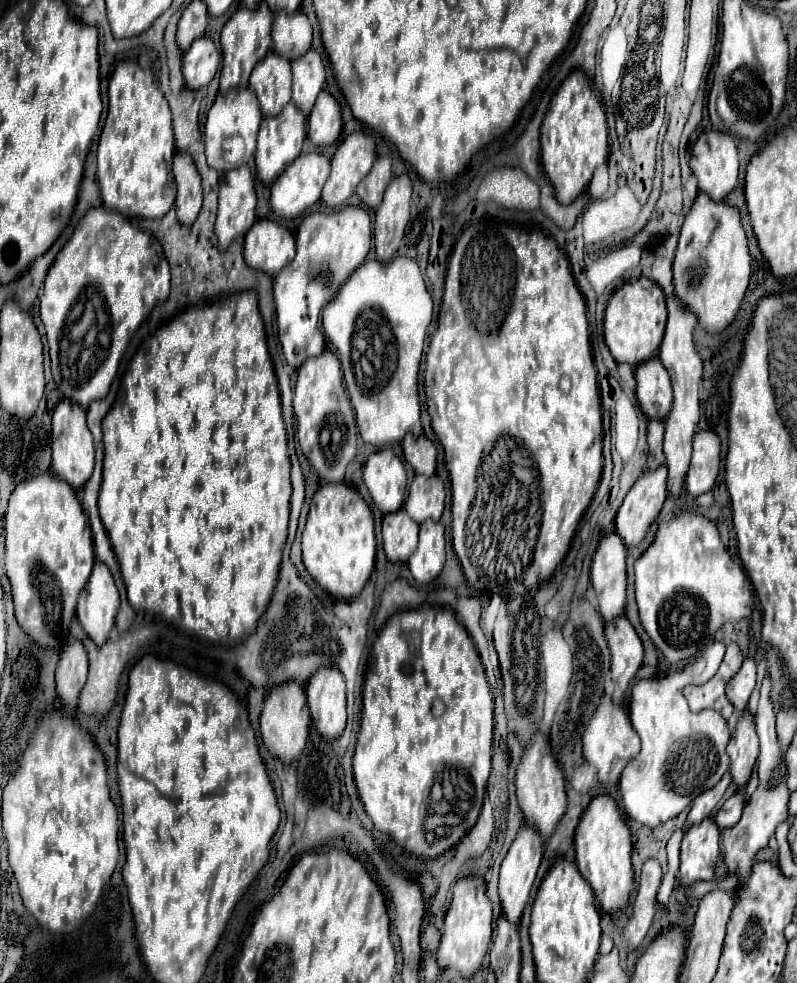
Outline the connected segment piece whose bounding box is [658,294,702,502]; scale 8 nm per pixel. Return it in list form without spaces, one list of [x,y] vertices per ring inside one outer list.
[[[668,296],[668,324],[666,334],[660,344],[660,362],[668,370],[674,386],[674,408],[670,416],[666,418],[666,434],[664,434],[664,454],[666,454],[666,466],[668,466],[668,492],[678,502],[686,494],[686,476],[690,468],[692,458],[692,438],[696,432],[696,426],[700,422],[700,378],[702,378],[702,360],[696,352],[696,346],[692,342],[692,332],[696,326],[694,314],[690,310],[682,308],[676,296]]]

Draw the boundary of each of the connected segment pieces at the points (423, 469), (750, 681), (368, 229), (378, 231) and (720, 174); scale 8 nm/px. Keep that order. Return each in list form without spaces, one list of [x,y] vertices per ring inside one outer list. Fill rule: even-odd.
[[[406,434],[406,438],[402,440],[402,448],[404,448],[406,462],[414,468],[416,474],[434,476],[434,472],[436,472],[436,448],[426,436],[414,438],[412,434]]]
[[[744,658],[740,670],[728,682],[728,698],[732,700],[732,704],[738,712],[746,710],[748,698],[754,690],[754,684],[756,684],[756,660],[754,658]]]
[[[346,206],[334,212],[308,214],[296,232],[296,258],[274,276],[278,338],[286,362],[296,370],[304,360],[320,356],[326,338],[320,326],[324,306],[338,294],[344,280],[366,260],[372,246],[372,224],[364,208]]]
[[[406,174],[398,176],[388,184],[384,200],[376,210],[374,244],[378,260],[382,262],[388,262],[394,256],[404,238],[410,220],[410,194],[412,194],[410,178]]]
[[[710,130],[700,134],[698,142],[692,148],[692,158],[690,158],[690,168],[694,176],[698,178],[698,188],[708,194],[714,202],[722,202],[738,184],[738,150],[736,142],[730,134]]]

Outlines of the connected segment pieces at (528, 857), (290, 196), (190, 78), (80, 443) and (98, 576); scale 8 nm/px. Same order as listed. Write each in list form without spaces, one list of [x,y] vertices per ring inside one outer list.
[[[524,824],[514,840],[514,844],[510,846],[502,868],[500,868],[500,884],[498,884],[498,894],[500,894],[500,902],[502,902],[502,910],[504,916],[508,918],[508,922],[520,922],[524,906],[530,898],[530,890],[532,884],[536,880],[536,872],[542,860],[542,840],[540,834],[536,834],[536,830],[532,830],[528,824]]]
[[[304,150],[300,154],[300,158],[296,158],[296,162],[288,164],[286,172],[274,182],[272,194],[270,194],[272,212],[284,220],[292,220],[292,218],[304,214],[310,206],[314,206],[320,200],[320,192],[322,192],[324,182],[328,180],[328,174],[330,174],[330,160],[316,150]]]
[[[198,38],[182,58],[184,84],[190,90],[200,90],[210,84],[216,76],[220,64],[220,54],[210,38]]]
[[[62,400],[52,414],[52,472],[80,490],[94,470],[94,440],[86,426],[86,410],[70,400]]]
[[[96,562],[88,586],[78,600],[78,622],[96,646],[110,638],[118,608],[120,598],[114,578],[102,562]]]

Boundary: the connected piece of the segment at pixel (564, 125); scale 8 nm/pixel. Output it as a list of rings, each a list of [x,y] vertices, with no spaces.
[[[574,70],[558,88],[542,124],[542,166],[560,204],[572,204],[586,192],[592,174],[608,160],[608,126],[602,102],[592,94],[590,80]]]

